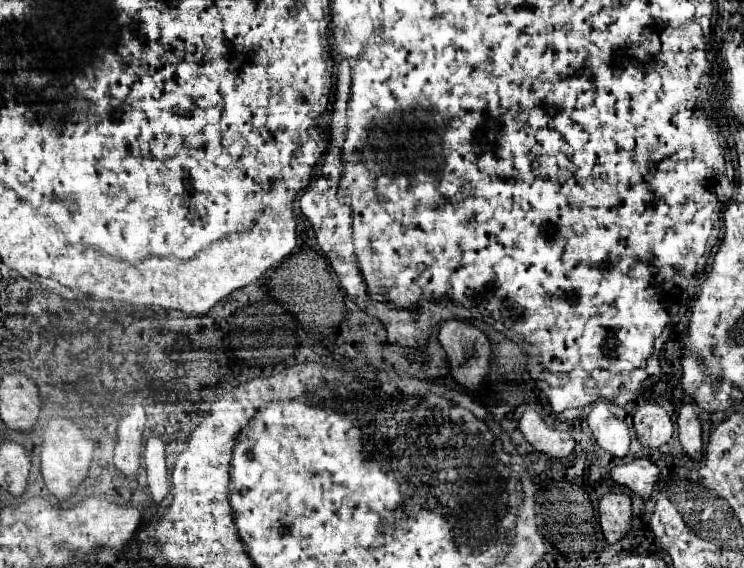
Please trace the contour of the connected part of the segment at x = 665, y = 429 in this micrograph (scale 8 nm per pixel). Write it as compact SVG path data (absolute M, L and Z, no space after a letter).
M646 404L640 406L634 416L634 430L644 448L660 450L672 438L674 426L660 404Z

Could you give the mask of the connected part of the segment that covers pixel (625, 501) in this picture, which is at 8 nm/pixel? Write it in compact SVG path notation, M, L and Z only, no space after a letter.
M606 494L600 500L600 526L608 544L622 540L632 526L632 502L626 494Z

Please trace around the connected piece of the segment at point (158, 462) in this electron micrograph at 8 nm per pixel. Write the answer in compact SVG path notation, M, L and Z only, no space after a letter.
M148 438L146 450L144 450L144 464L148 472L148 488L154 498L154 502L162 502L166 498L170 486L168 486L168 470L166 470L166 458L164 458L164 442L160 438Z

